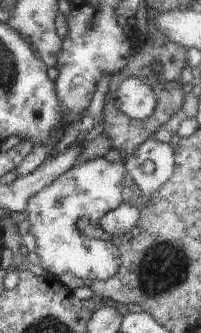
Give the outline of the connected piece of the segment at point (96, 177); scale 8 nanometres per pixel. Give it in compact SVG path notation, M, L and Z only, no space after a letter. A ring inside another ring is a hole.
M104 156L77 163L59 175L49 186L37 191L26 202L23 211L30 221L30 232L36 239L35 252L48 274L57 277L69 273L83 280L106 281L119 270L119 249L110 241L89 238L80 231L81 221L94 225L122 202L122 179L126 174L122 161L110 162Z

